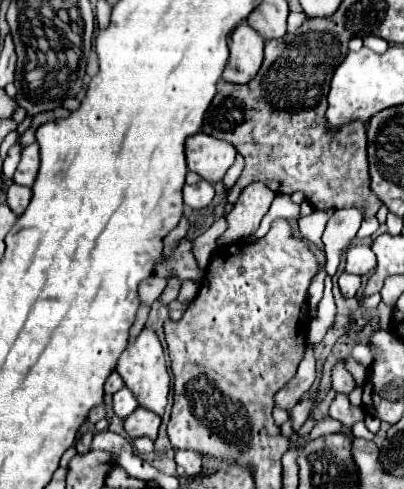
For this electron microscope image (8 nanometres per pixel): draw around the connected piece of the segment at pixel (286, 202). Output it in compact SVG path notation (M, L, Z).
M276 196L274 202L272 202L272 206L270 206L270 210L268 210L268 214L262 218L260 228L256 230L256 234L254 234L252 238L262 238L262 236L268 232L270 222L272 222L274 218L296 220L296 218L300 218L300 206L294 204L294 202L290 200L290 196Z

